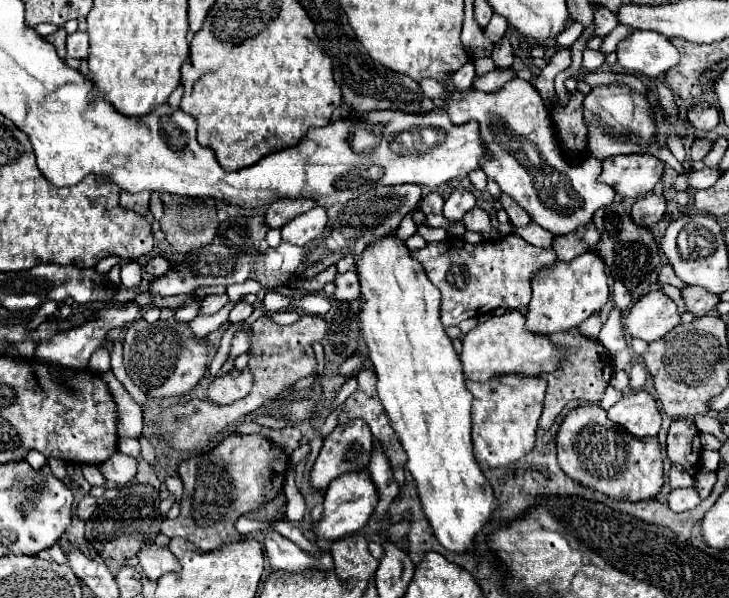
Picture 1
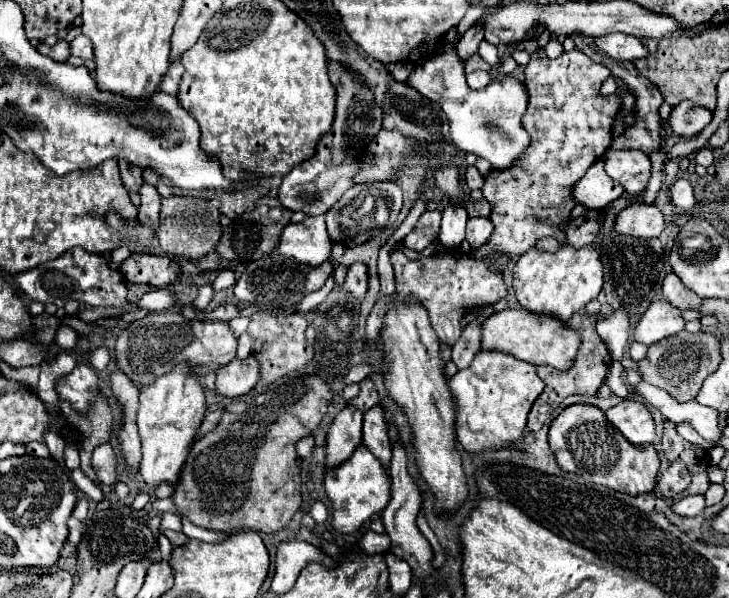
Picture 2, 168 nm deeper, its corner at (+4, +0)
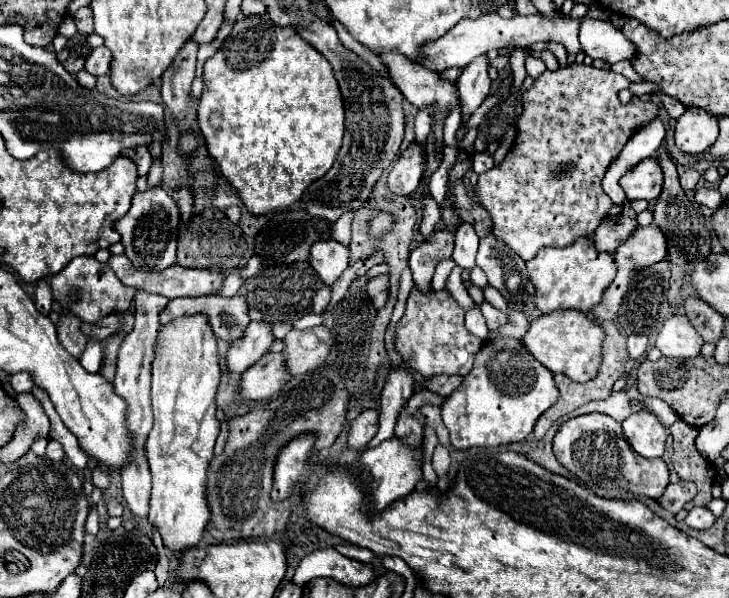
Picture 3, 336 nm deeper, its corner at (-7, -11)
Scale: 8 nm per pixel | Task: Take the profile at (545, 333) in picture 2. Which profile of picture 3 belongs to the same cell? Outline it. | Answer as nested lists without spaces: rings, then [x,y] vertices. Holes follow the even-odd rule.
[[[552,311],[540,315],[528,327],[528,333],[522,337],[524,347],[552,373],[564,373],[572,381],[590,381],[598,373],[600,355],[602,355],[604,331],[588,315],[580,311]]]

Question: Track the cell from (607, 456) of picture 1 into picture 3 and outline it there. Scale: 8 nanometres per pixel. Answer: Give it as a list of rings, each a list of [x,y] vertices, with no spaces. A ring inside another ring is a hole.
[[[588,413],[562,423],[554,437],[556,459],[590,489],[624,489],[634,495],[660,499],[668,487],[668,465],[664,459],[644,459],[628,445],[622,427],[608,415]]]

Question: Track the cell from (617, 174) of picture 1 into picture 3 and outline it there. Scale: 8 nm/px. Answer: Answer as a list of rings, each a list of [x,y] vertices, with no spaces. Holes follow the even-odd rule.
[[[648,157],[640,161],[636,167],[632,167],[632,171],[626,171],[620,177],[620,187],[624,189],[630,201],[634,199],[654,201],[662,191],[662,169],[656,163],[656,159]]]

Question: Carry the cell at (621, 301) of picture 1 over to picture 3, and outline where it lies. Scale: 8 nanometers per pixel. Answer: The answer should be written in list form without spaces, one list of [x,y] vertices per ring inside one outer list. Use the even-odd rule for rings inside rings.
[[[630,335],[628,337],[628,347],[626,347],[628,359],[638,361],[646,353],[646,349],[648,349],[648,337],[644,337],[644,335]]]

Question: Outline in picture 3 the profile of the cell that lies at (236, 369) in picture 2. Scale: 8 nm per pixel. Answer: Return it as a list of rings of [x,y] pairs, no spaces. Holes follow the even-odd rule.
[[[270,353],[242,373],[240,393],[246,401],[264,401],[276,395],[286,381],[288,381],[288,371],[282,355]]]

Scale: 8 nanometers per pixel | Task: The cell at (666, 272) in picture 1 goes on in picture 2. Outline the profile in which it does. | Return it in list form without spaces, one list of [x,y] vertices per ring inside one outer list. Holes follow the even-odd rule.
[[[673,272],[667,274],[663,280],[663,296],[669,304],[677,306],[679,310],[689,310],[689,308],[697,310],[701,308],[701,302],[703,302],[695,292],[685,288],[685,284]]]

